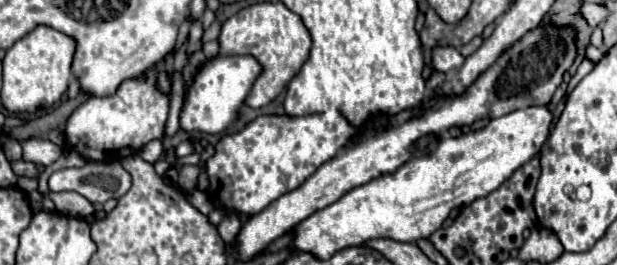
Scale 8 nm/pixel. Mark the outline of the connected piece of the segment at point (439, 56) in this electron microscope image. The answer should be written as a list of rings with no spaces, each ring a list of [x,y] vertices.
[[[434,47],[432,49],[432,67],[438,71],[450,71],[454,67],[460,67],[464,63],[464,57],[454,47]]]

